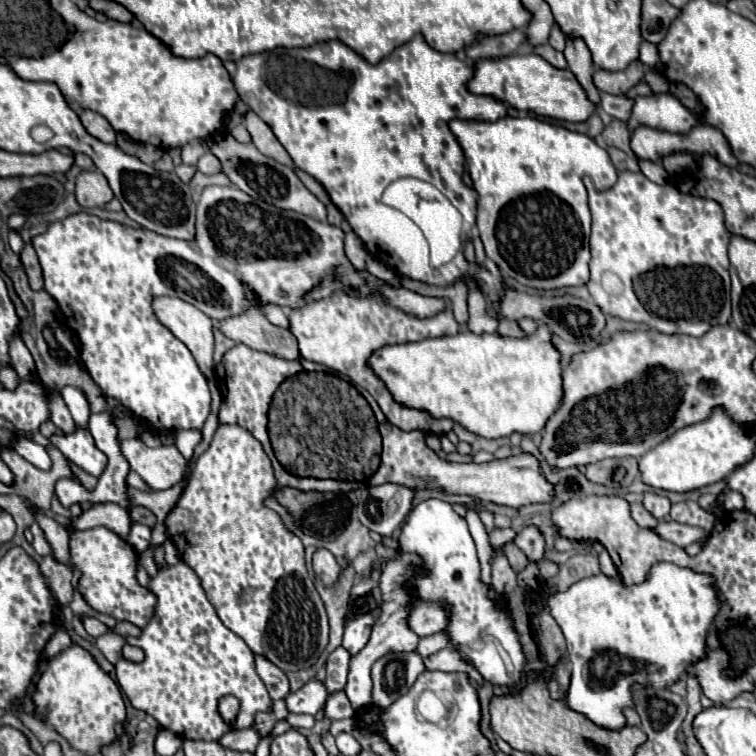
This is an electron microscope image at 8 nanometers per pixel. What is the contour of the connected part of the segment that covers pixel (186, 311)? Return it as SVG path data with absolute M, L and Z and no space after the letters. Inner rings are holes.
M171 296L155 298L153 312L193 352L206 378L216 379L213 320L197 310L193 304Z

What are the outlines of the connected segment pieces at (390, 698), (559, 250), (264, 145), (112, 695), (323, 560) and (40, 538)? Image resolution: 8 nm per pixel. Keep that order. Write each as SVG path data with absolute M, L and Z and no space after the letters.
M389 652L381 656L371 670L373 704L387 706L403 696L423 672L425 664L419 652Z
M505 116L495 122L453 120L449 122L449 126L465 152L473 186L479 192L477 228L485 244L485 252L499 266L501 274L517 280L523 286L543 290L587 284L587 240L591 232L591 214L587 208L587 190L583 184L583 176L589 176L599 192L609 190L617 180L617 172L609 160L609 154L585 134L571 132L563 126L555 126L529 116Z
M247 112L245 116L245 126L253 138L253 144L257 146L257 150L273 160L277 160L279 164L285 164L289 168L293 168L293 162L287 154L287 150L279 144L279 140L275 138L275 134L271 132L271 128L255 114L255 112Z
M77 644L49 660L33 700L37 712L45 714L47 722L63 734L73 748L85 754L97 754L101 746L111 744L111 740L115 740L113 726L125 720L125 702L119 686L97 666L93 656Z
M317 548L313 554L313 570L325 586L333 586L341 574L341 566L327 548Z
M31 526L31 532L33 532L33 548L37 554L41 556L49 556L51 554L51 546L43 534L43 530L39 526Z

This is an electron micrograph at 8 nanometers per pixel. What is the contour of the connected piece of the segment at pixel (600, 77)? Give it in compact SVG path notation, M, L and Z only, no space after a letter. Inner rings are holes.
M635 60L621 72L611 72L611 70L597 68L597 72L593 74L593 80L595 80L595 86L603 92L625 94L639 80L643 80L643 76L645 76L645 64L641 60Z

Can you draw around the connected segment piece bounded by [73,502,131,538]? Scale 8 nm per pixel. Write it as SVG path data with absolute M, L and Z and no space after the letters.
M113 502L91 504L87 512L83 512L79 518L73 520L73 528L87 530L91 526L109 526L115 534L127 538L127 532L131 528L131 518L129 518L129 512L119 504L113 504Z

